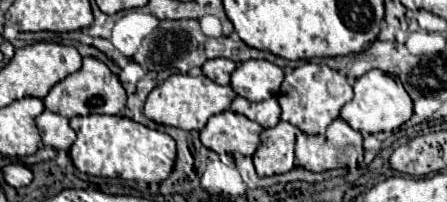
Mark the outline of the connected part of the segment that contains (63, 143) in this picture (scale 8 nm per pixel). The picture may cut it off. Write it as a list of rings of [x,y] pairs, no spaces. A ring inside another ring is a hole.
[[[44,110],[38,118],[36,118],[36,126],[42,138],[42,144],[54,150],[68,150],[74,140],[76,140],[76,132],[70,128],[68,118],[54,114],[50,110]]]

